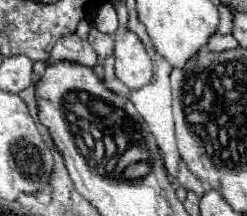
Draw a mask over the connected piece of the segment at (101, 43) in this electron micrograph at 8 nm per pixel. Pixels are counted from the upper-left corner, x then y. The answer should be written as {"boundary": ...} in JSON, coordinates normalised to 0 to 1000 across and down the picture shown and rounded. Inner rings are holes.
{"boundary":[[[372,130],[372,139],[364,139],[364,157],[356,157],[356,194],[372,204],[372,222],[389,231],[389,250],[397,250],[405,269],[445,259],[445,250],[453,250],[453,231],[462,231],[462,194],[453,194],[453,176],[445,176],[437,157],[397,148],[389,130]]]}

